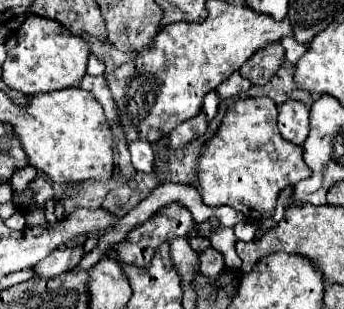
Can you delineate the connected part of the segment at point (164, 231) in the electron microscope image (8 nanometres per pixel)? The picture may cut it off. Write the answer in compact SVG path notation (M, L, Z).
M171 203L143 225L135 227L127 239L119 243L119 253L123 253L123 261L131 261L131 265L149 265L161 243L169 243L175 237L187 237L193 225L191 211L181 203Z

